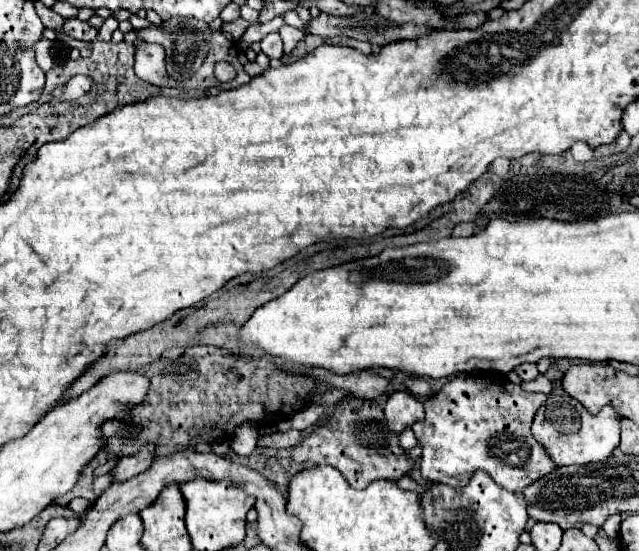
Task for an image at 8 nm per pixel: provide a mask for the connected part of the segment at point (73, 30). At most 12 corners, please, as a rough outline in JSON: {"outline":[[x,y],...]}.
{"outline":[[78,18],[66,20],[62,32],[84,42],[96,40],[98,30]]}

